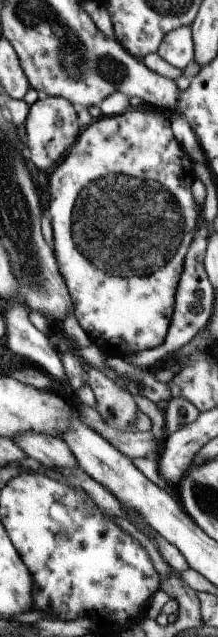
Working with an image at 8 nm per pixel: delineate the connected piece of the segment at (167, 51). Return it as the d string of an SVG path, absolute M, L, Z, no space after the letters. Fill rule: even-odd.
M181 26L167 32L157 46L156 54L171 67L182 70L189 61L193 60L190 26Z

